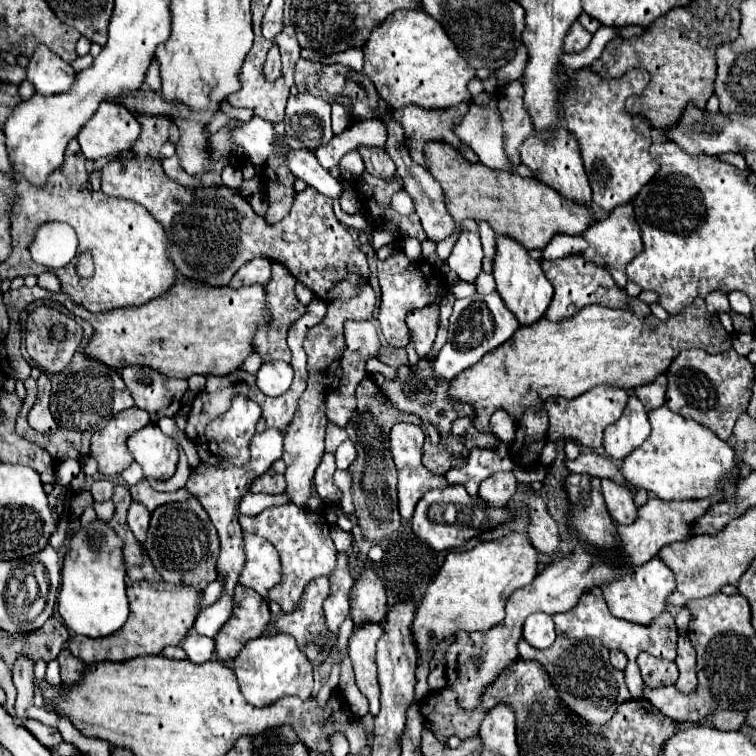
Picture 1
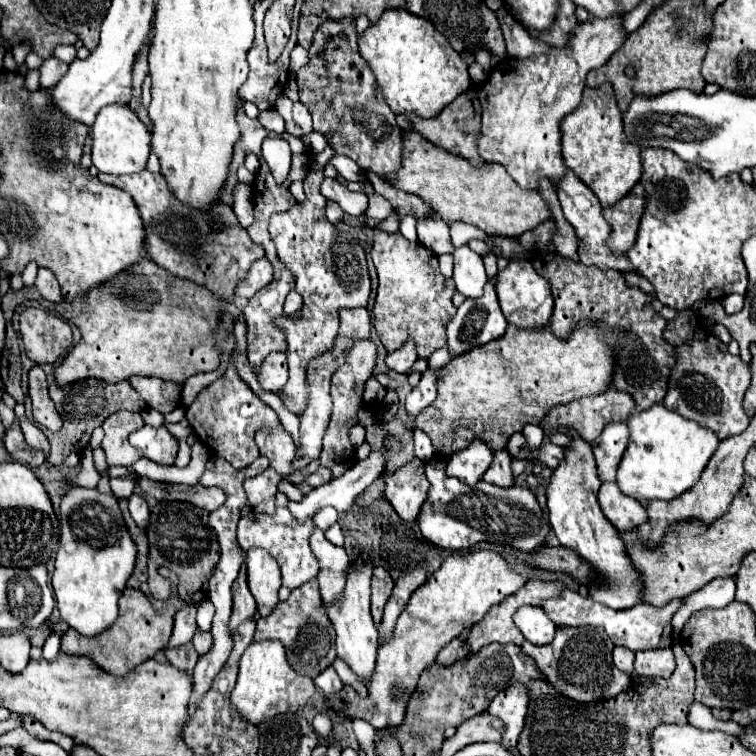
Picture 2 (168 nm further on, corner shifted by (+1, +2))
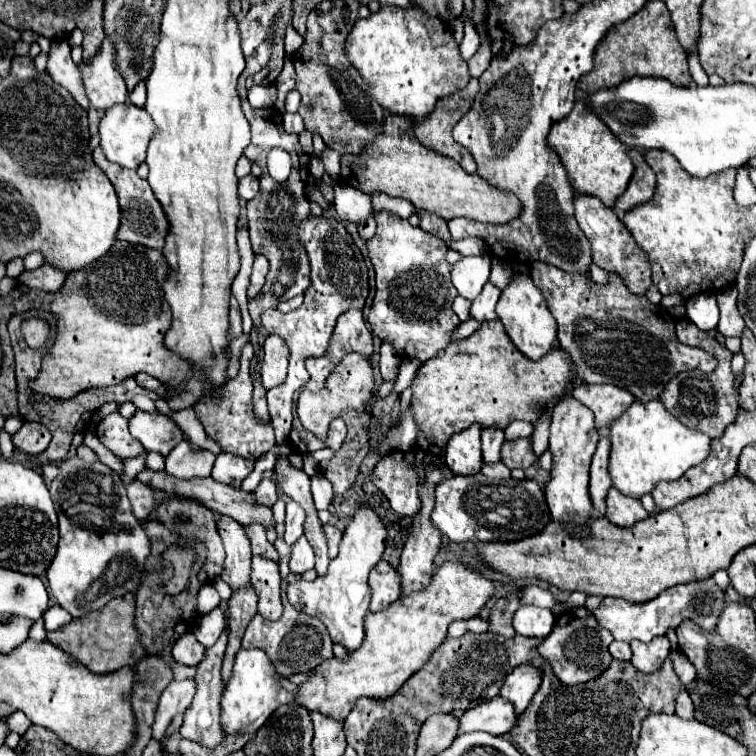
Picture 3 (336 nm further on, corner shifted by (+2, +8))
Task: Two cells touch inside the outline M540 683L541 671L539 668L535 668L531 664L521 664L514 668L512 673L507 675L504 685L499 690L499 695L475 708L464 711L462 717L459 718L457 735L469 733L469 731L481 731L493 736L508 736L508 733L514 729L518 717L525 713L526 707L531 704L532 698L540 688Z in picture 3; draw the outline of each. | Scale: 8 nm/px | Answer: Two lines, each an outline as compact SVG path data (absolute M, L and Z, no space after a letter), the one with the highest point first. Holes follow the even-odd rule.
M521 664L507 675L499 695L514 705L515 715L520 717L540 688L541 671L531 664Z
M496 695L494 699L464 711L459 718L457 735L481 731L493 736L506 737L514 729L517 719L514 705Z

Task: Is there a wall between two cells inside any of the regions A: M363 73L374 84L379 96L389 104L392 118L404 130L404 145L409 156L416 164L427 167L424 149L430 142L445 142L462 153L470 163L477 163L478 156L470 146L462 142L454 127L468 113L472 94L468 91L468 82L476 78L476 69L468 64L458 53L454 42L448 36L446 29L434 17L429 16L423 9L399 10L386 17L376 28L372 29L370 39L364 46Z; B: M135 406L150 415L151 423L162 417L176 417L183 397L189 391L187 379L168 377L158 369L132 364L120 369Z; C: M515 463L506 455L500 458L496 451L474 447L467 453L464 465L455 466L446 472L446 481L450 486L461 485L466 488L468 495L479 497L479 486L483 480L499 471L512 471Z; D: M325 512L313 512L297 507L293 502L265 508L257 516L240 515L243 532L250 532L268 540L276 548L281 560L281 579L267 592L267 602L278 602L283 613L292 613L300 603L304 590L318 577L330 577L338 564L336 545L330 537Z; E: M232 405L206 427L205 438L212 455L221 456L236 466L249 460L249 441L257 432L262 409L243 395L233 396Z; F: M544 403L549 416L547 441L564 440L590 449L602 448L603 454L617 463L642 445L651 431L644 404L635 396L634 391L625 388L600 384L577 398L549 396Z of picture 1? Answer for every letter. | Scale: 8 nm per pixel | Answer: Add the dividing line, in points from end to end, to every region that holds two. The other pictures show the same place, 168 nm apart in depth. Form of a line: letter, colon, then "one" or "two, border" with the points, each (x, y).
A: two, border (468, 103), (462, 101), (456, 105), (442, 108), (425, 108), (409, 103), (390, 111)
B: one
C: one
D: one
E: one
F: two, border (629, 391), (625, 408), (619, 418), (603, 431), (602, 447)

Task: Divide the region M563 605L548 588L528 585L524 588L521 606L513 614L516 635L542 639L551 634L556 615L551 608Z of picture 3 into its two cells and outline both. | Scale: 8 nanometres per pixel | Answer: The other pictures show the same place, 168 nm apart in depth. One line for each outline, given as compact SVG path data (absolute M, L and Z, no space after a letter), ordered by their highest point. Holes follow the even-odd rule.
M528 585L524 588L521 598L521 605L534 605L547 609L559 607L563 605L548 588L540 588L540 586Z
M521 605L513 614L516 635L542 639L551 634L556 615L551 609L534 605Z

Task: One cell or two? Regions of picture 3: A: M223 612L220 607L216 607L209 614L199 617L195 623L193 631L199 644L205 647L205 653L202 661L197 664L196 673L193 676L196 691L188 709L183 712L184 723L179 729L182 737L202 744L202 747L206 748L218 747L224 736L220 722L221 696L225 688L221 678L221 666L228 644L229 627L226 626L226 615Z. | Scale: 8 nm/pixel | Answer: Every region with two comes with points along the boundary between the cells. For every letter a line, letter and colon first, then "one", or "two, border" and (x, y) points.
A: two, border (226, 626), (215, 642), (205, 649)

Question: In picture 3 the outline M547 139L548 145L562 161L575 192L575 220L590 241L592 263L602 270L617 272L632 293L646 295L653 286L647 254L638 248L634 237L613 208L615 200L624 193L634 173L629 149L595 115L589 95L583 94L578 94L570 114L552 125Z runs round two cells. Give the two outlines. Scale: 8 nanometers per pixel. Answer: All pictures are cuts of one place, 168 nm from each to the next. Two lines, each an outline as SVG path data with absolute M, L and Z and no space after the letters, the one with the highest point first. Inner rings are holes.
M578 94L570 114L552 125L547 139L562 161L574 192L597 196L605 206L612 208L630 183L634 164L626 145L595 115L589 95Z
M575 193L573 199L575 220L591 246L592 263L602 270L617 272L634 294L646 295L653 286L651 267L646 252L638 248L634 237L626 229L615 208L609 208L597 197Z

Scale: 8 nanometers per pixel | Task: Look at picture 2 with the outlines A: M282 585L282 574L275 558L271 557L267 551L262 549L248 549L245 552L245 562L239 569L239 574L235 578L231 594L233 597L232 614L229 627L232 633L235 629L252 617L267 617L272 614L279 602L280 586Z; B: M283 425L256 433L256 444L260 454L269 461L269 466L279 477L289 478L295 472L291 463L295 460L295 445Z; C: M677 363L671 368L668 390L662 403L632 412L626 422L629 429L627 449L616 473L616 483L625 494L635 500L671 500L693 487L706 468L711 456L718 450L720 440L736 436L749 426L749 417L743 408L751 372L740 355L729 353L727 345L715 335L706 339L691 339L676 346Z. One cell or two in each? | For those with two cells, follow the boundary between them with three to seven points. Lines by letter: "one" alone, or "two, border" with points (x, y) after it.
A: two, border (245, 562), (246, 582), (248, 590), (255, 600), (257, 616)
B: one
C: two, border (661, 403), (684, 417), (705, 426), (719, 441)

